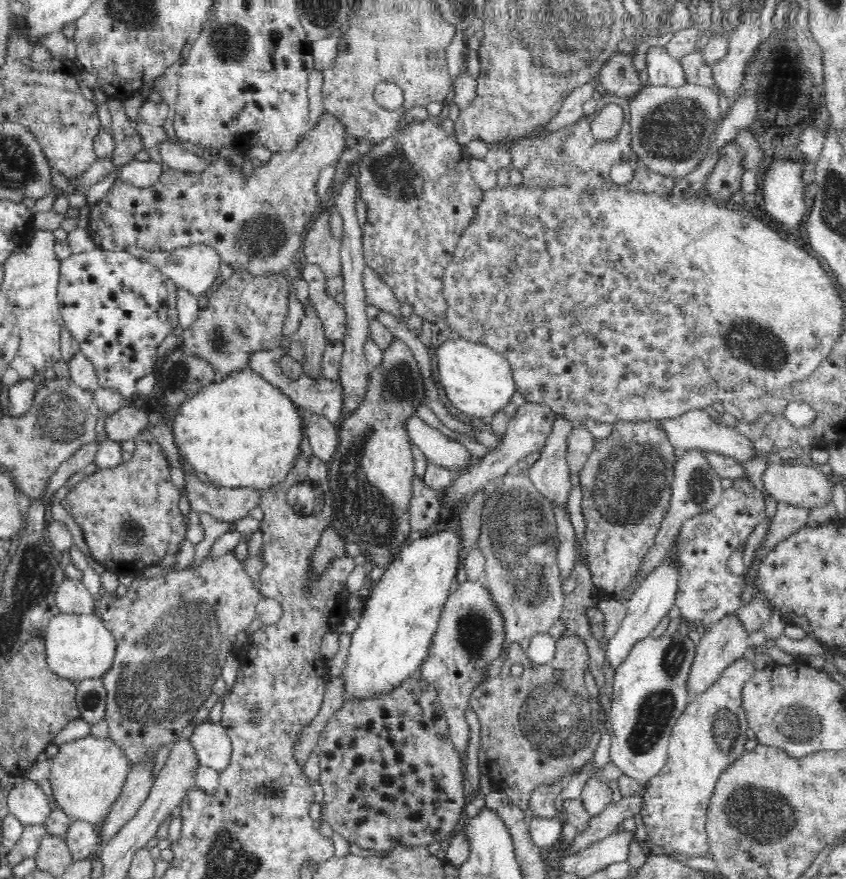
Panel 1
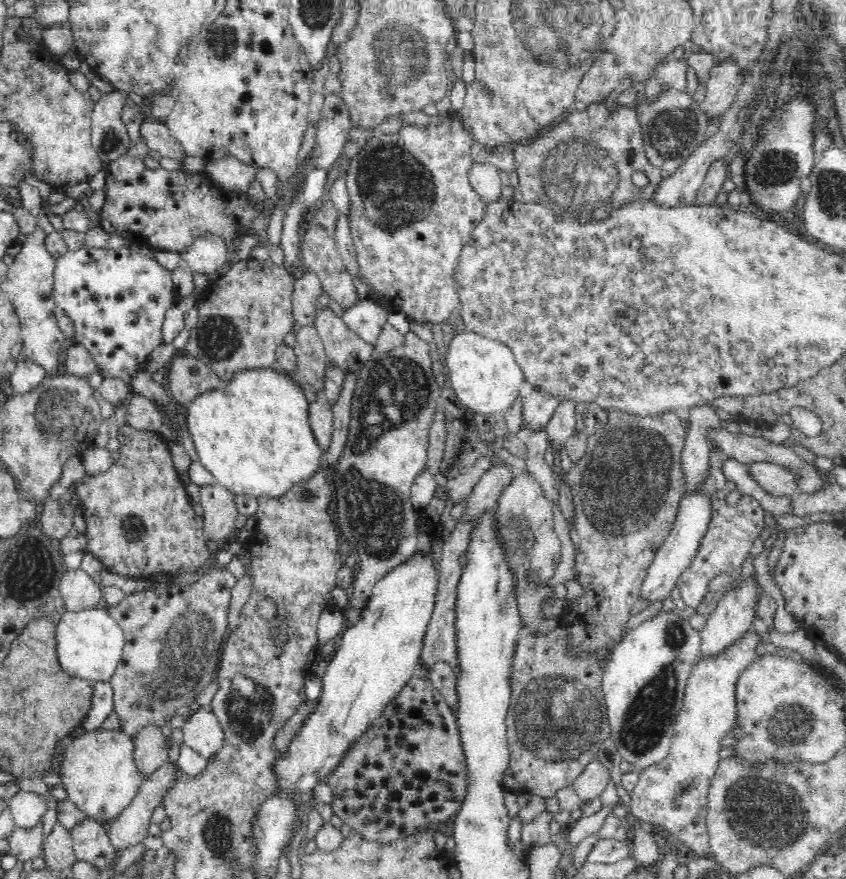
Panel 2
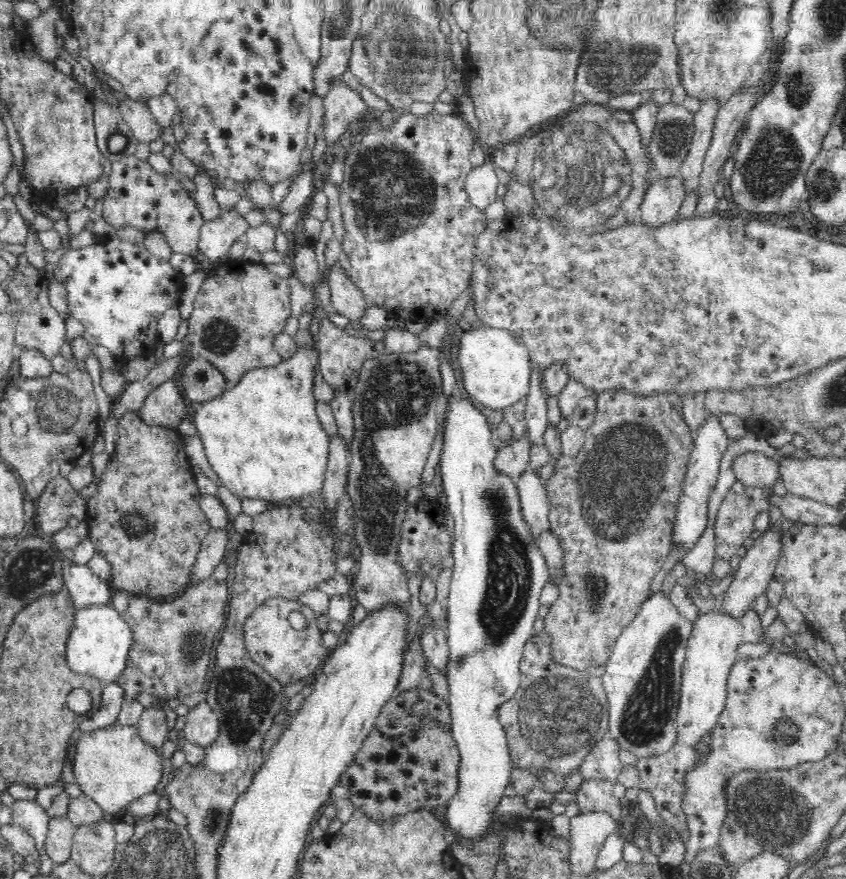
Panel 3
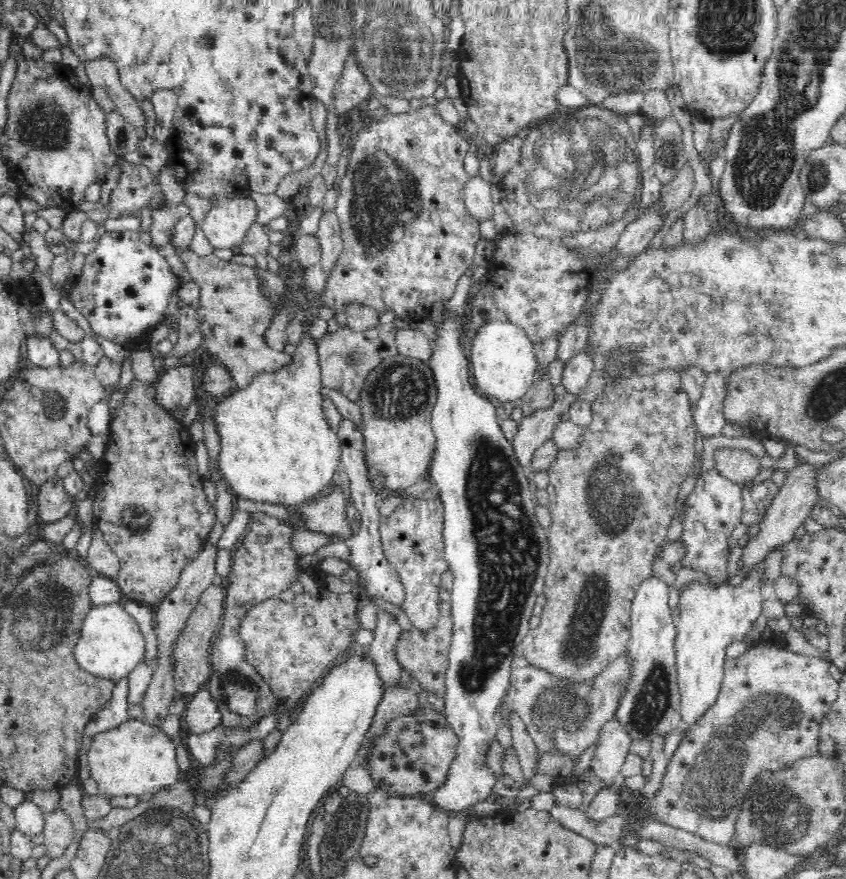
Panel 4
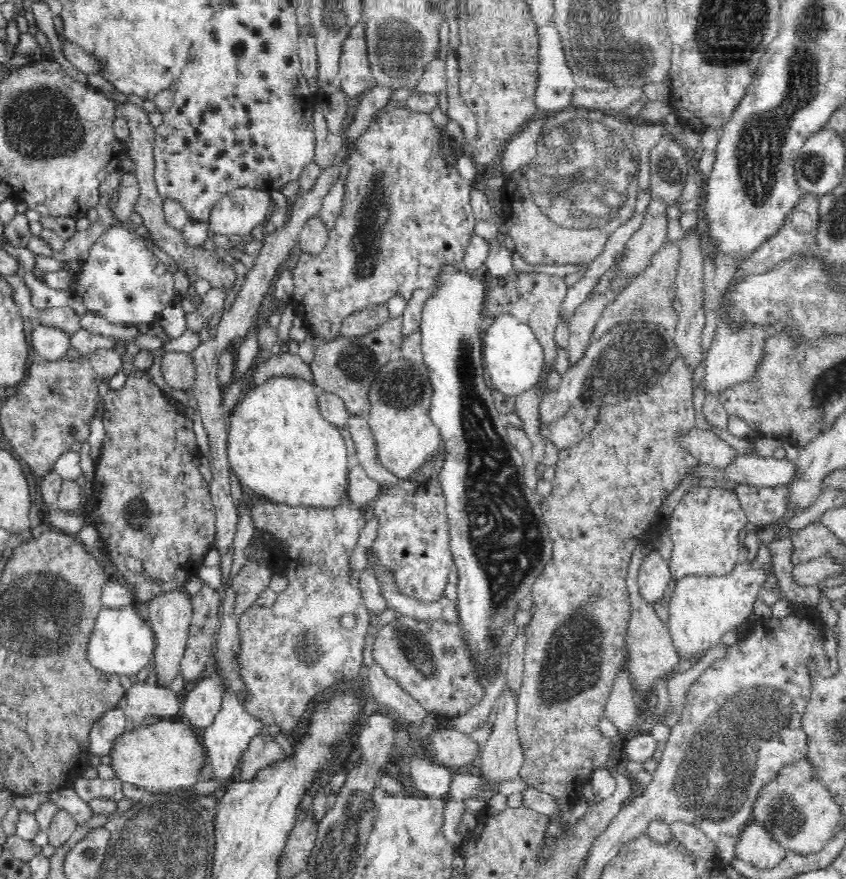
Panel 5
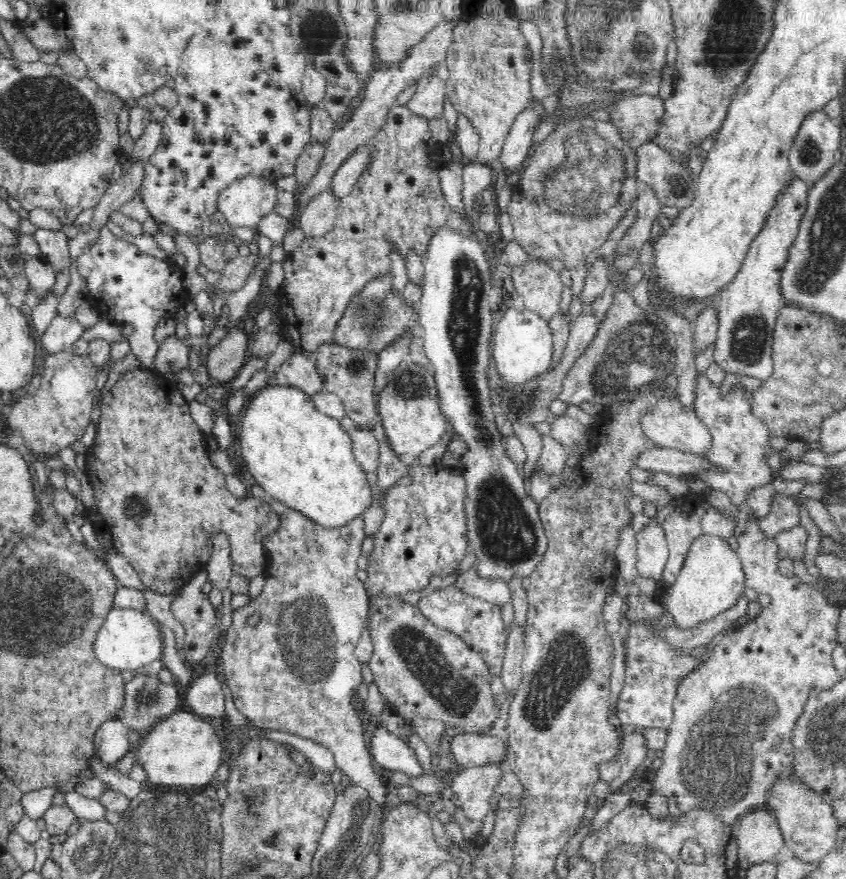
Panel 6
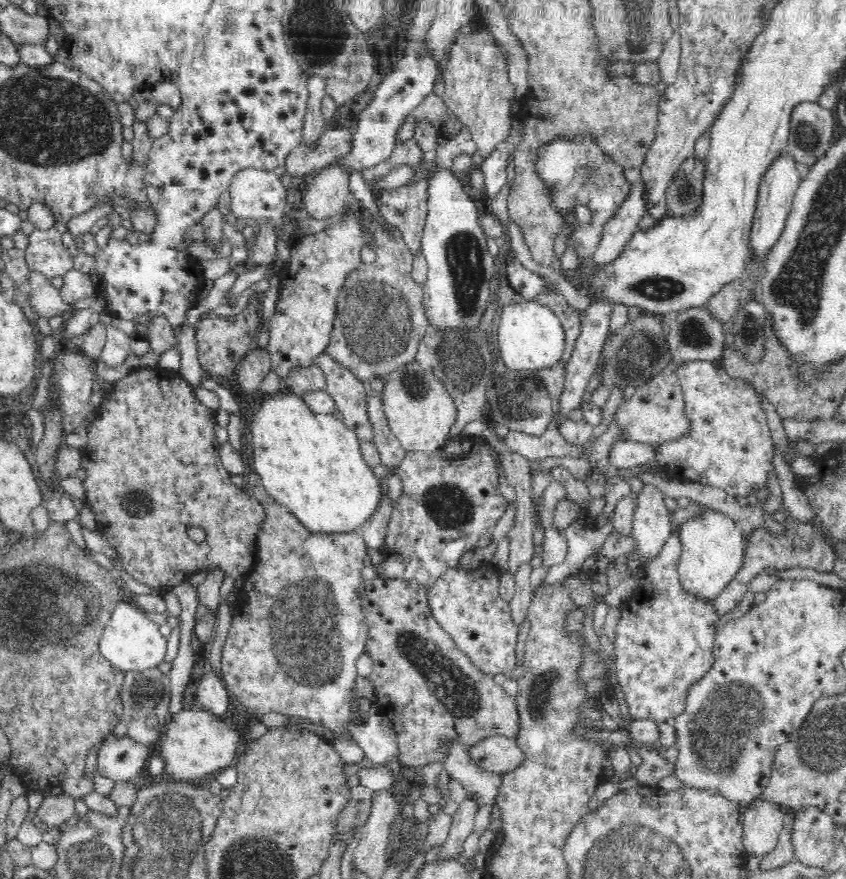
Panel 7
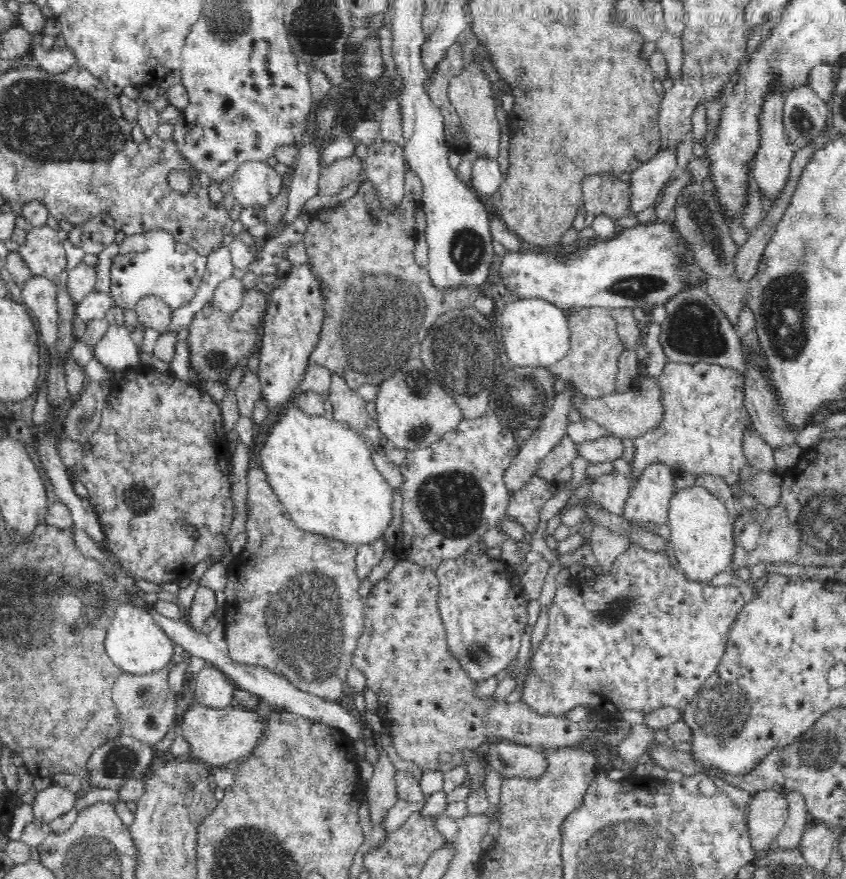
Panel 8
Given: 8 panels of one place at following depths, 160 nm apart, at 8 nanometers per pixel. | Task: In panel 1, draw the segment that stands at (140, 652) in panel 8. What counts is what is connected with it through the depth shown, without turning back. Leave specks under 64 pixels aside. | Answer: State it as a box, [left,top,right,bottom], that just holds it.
[44,612,120,682]

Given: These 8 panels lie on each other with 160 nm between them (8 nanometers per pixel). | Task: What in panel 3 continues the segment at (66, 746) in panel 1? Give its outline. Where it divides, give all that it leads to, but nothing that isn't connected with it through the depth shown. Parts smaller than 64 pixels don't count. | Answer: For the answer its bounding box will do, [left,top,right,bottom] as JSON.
[69,725,163,819]

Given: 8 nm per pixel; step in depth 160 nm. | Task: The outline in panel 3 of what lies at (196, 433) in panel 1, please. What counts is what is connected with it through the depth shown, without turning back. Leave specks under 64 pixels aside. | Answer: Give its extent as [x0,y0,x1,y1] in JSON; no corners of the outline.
[193,234,343,503]

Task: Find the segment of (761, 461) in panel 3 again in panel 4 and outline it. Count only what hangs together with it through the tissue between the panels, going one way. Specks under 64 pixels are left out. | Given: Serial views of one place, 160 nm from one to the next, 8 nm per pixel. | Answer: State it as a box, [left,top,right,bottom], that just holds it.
[714,448,761,485]

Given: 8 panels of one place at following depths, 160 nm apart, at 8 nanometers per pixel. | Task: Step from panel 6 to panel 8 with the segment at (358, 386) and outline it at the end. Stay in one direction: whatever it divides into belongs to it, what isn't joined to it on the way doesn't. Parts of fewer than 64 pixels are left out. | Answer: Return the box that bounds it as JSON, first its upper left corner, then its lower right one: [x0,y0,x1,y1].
[326,374,385,446]

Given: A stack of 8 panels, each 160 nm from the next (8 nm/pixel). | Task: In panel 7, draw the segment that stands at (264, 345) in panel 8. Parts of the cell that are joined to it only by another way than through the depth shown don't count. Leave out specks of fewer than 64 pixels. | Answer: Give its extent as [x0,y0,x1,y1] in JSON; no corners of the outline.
[268,216,371,383]

